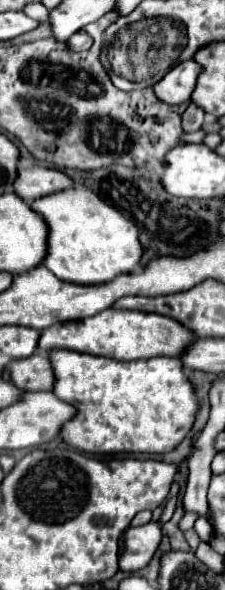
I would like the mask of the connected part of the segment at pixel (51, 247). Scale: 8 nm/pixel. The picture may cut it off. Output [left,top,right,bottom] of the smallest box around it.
[30,186,142,284]

